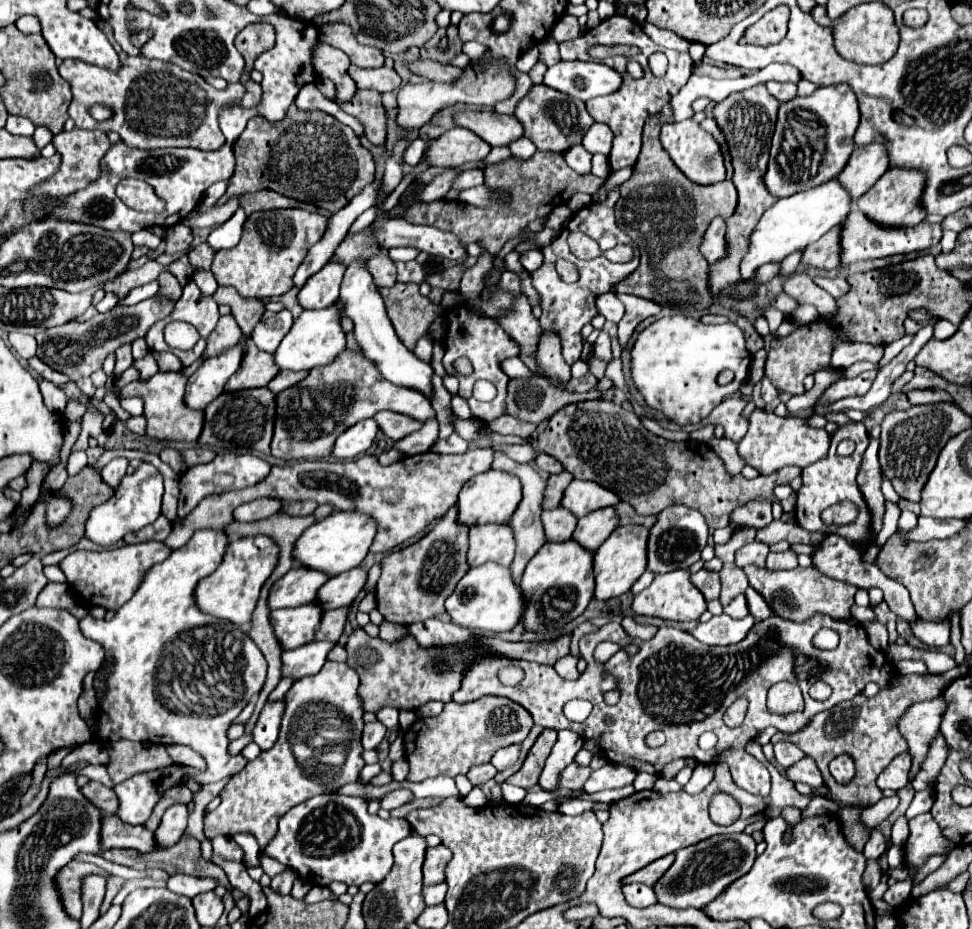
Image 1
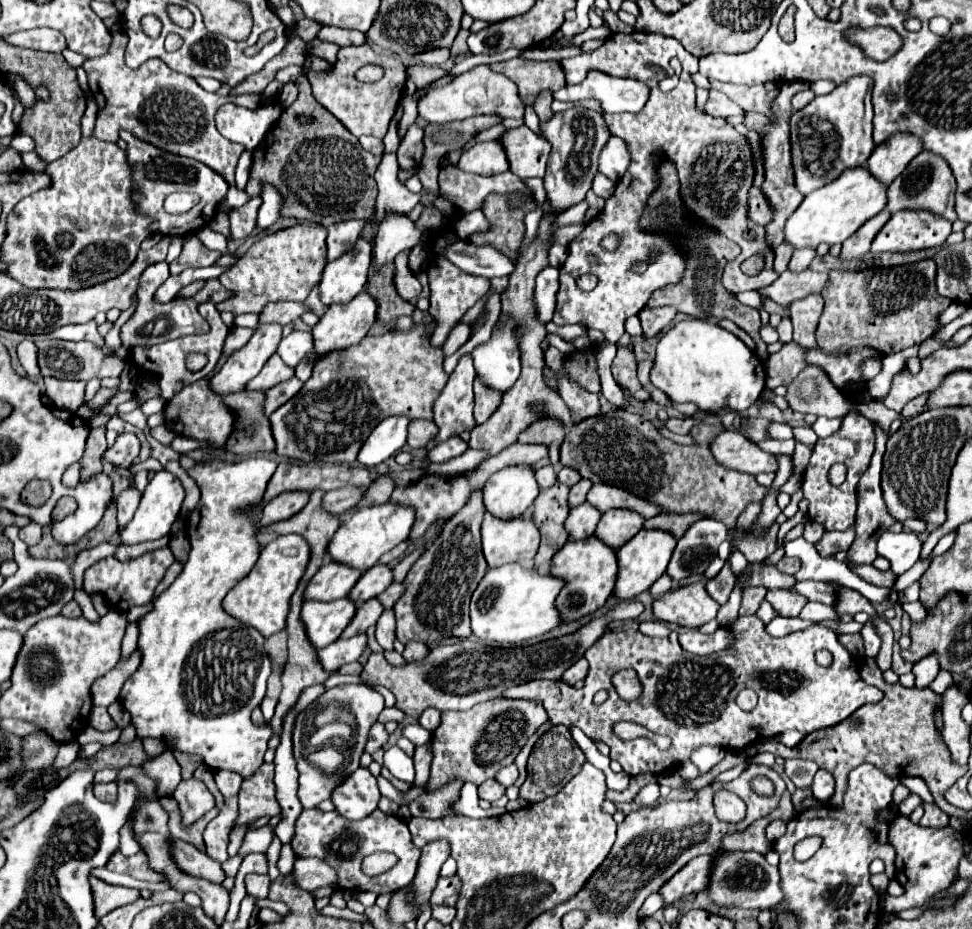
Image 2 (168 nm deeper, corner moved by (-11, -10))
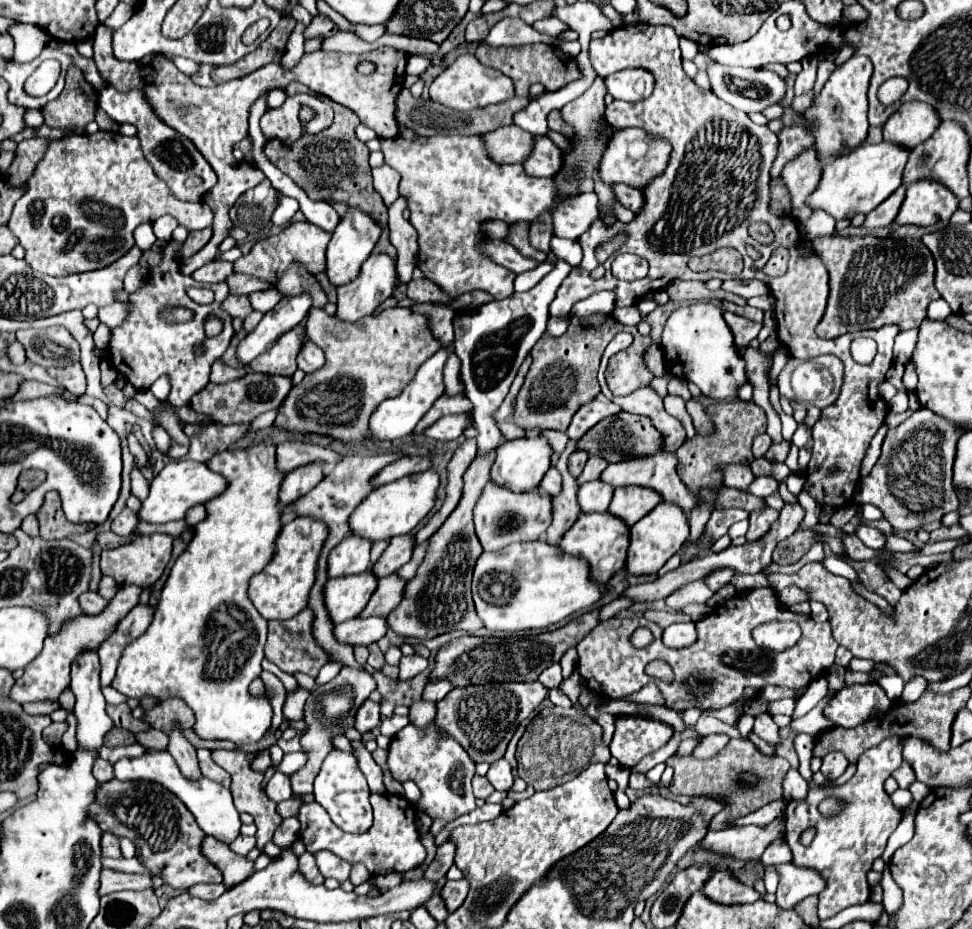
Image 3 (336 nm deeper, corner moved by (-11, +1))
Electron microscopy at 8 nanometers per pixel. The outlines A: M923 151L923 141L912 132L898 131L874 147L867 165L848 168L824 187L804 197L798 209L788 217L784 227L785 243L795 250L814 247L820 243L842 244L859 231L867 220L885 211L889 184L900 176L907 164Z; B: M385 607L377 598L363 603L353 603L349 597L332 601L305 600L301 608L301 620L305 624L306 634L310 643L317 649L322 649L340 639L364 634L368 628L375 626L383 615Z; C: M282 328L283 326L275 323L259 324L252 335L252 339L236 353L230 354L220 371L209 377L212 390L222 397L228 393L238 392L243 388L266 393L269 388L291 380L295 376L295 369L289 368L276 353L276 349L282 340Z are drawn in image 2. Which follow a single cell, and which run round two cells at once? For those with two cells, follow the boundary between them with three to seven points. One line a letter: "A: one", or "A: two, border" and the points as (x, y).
A: two, border (867, 165), (867, 169), (877, 179), (882, 180), (888, 185)
B: two, border (358, 604), (355, 613), (340, 634), (341, 636)
C: two, border (275, 353), (263, 364), (256, 375), (247, 382), (246, 387)

